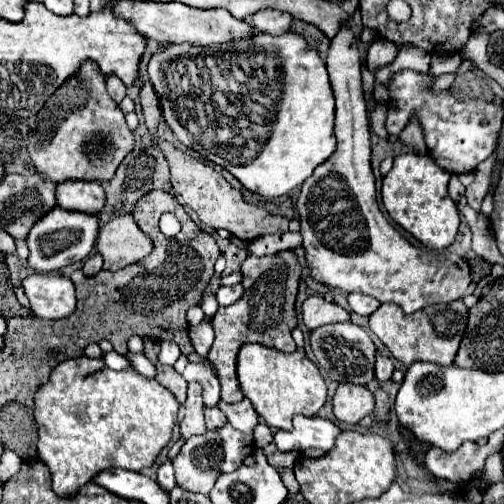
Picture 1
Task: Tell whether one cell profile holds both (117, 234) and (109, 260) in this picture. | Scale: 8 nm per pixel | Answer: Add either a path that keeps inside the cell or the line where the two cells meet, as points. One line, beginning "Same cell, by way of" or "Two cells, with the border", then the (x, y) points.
Same cell, by way of (120, 247)

